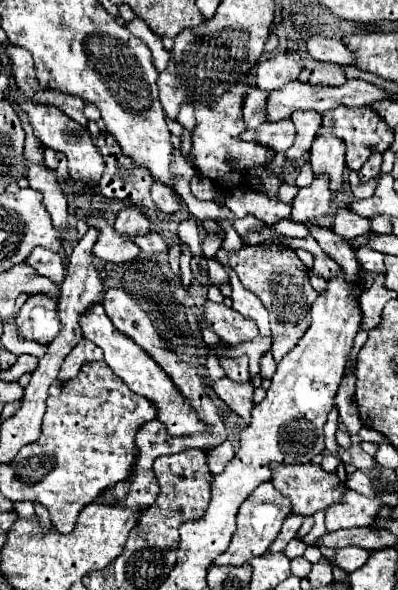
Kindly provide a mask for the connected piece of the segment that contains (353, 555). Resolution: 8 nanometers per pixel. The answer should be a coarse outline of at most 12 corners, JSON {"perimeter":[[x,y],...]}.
{"perimeter":[[354,546],[336,550],[328,558],[332,568],[348,574],[368,560],[364,548]]}

